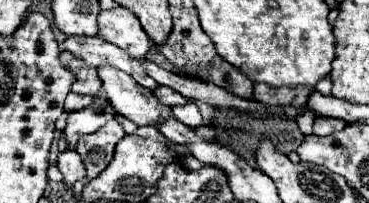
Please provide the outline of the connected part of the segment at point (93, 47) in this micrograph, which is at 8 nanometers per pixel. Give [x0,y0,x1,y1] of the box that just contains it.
[61,36,157,90]

